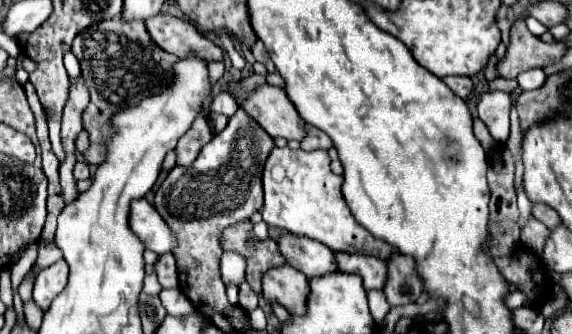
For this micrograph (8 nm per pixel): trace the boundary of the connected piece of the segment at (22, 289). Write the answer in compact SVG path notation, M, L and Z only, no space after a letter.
M35 266L29 270L29 274L25 276L25 280L21 282L21 286L19 286L19 296L23 298L23 300L29 300L31 298L31 290L33 290L33 278L35 278L37 274L35 274Z

